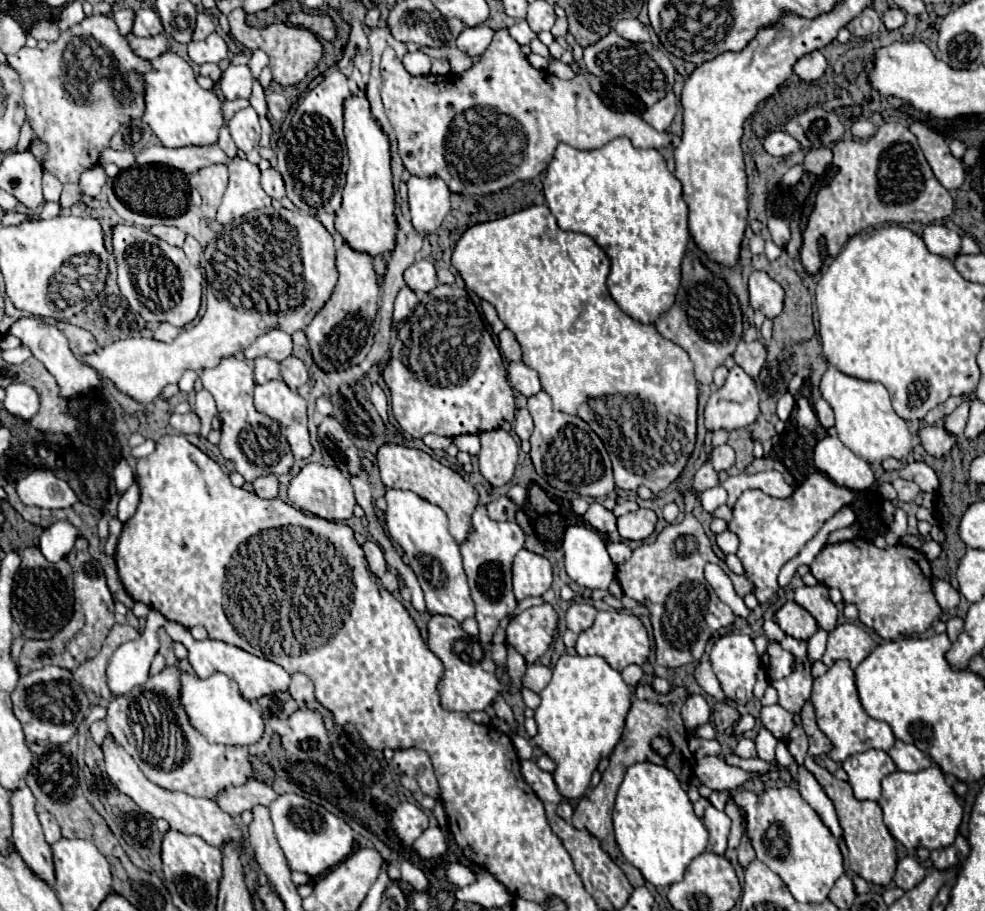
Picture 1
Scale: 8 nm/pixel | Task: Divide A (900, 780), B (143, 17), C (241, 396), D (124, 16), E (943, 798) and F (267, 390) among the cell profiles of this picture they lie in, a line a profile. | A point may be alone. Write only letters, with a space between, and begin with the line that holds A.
A E
B
C
D
F

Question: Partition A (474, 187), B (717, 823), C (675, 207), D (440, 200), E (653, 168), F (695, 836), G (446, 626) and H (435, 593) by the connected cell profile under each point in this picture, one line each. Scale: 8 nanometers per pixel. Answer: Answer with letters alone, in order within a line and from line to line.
A
B
C E
D
F
G
H

